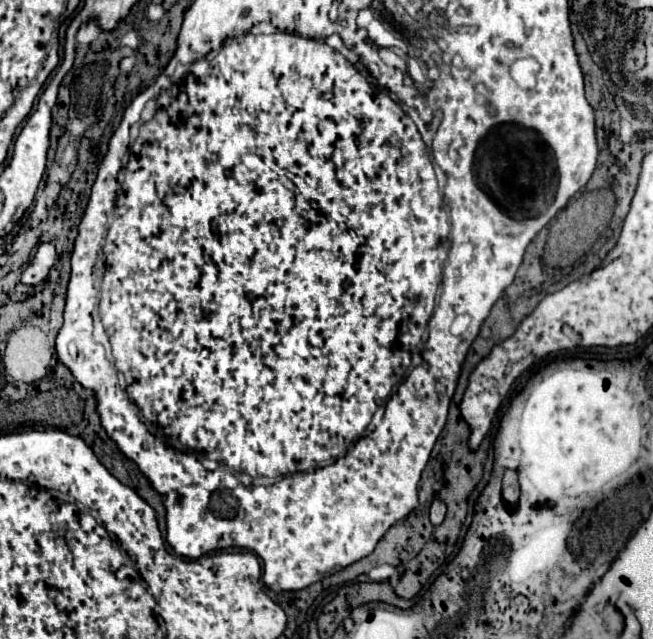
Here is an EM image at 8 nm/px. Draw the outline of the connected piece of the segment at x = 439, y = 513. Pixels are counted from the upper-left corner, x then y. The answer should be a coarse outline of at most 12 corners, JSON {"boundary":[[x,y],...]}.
{"boundary":[[435,499],[431,505],[431,523],[443,523],[445,503]]}

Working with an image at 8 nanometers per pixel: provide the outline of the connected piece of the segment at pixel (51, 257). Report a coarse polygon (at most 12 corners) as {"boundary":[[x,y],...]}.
{"boundary":[[39,243],[21,273],[25,285],[43,281],[55,263],[53,243]]}

